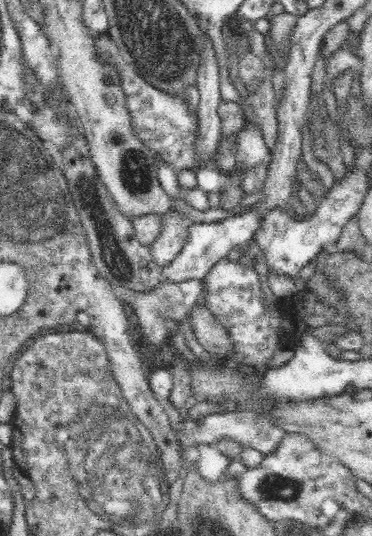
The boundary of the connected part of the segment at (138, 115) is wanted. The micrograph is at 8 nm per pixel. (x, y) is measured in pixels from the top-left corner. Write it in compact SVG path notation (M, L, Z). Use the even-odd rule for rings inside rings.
M108 33L97 35L97 49L99 49L99 55L111 63L111 65L117 67L117 70L121 71L121 87L123 87L123 93L125 93L125 103L127 103L127 109L131 113L131 123L133 123L133 129L135 129L135 135L145 142L145 145L151 147L155 154L162 158L175 173L179 173L184 168L194 170L197 166L200 168L200 154L197 154L197 134L199 134L199 113L197 110L189 110L189 104L183 94L169 93L163 89L159 89L149 84L145 79L139 75L135 68L127 67L127 62L121 56L117 43L111 39Z

